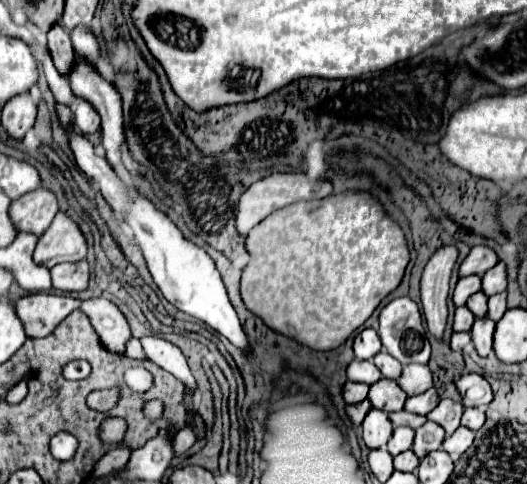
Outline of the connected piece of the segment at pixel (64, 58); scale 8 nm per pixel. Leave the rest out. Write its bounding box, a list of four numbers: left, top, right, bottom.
[48,23,74,75]

